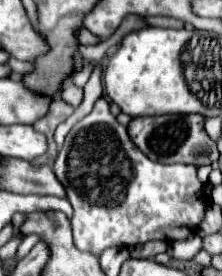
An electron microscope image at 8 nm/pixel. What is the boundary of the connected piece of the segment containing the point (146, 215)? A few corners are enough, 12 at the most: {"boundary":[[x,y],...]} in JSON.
{"boundary":[[106,98],[54,174],[78,250],[184,240],[206,208],[196,166],[156,164]]}

